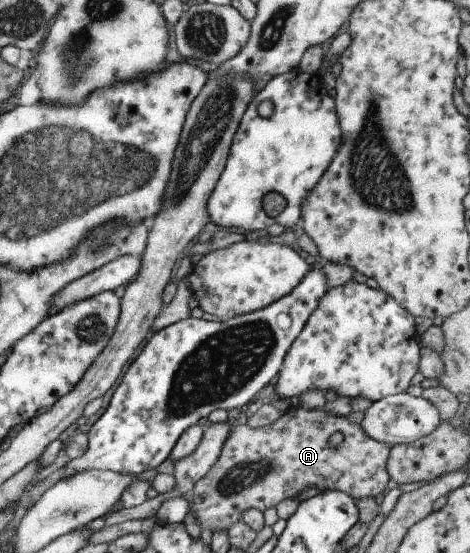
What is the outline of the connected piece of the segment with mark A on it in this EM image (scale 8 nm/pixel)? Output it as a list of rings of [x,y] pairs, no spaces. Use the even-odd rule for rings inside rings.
[[[297,406],[289,409],[287,412],[284,412],[284,414],[281,414],[275,421],[272,421],[270,424],[267,424],[263,427],[253,427],[248,423],[232,425],[229,428],[228,436],[226,437],[226,440],[220,449],[219,457],[216,458],[215,463],[212,464],[210,468],[208,468],[206,474],[201,476],[195,482],[192,490],[192,498],[190,498],[190,502],[187,507],[189,508],[190,514],[195,516],[195,520],[199,524],[200,531],[203,528],[208,528],[208,530],[213,533],[218,532],[218,530],[227,531],[234,523],[237,523],[241,520],[241,516],[244,511],[247,511],[248,509],[254,509],[262,513],[262,511],[266,510],[266,508],[272,508],[272,506],[276,506],[276,504],[278,504],[280,500],[284,500],[284,498],[296,497],[303,488],[306,488],[306,486],[314,486],[314,488],[317,488],[319,491],[325,491],[326,489],[339,490],[349,494],[353,499],[365,496],[376,498],[379,496],[379,493],[384,490],[386,482],[388,482],[389,479],[386,466],[388,453],[388,446],[368,438],[368,436],[364,434],[364,431],[359,427],[359,424],[356,425],[354,423],[350,423],[349,420],[347,421],[345,419],[345,416],[330,416],[330,414],[327,414],[327,412],[324,411],[324,408],[305,409]],[[333,432],[340,432],[343,436],[342,441],[336,447],[328,445],[328,438],[330,438],[330,435]]]

